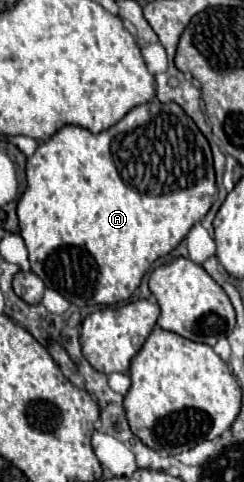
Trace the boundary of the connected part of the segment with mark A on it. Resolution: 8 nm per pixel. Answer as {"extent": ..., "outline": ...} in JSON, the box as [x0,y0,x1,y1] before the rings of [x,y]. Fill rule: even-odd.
{"extent":[18,103,218,307],"outline":[[[176,103],[138,105],[130,113],[126,113],[116,125],[112,125],[110,129],[100,131],[100,133],[92,133],[78,125],[64,125],[56,135],[50,137],[50,141],[40,143],[36,153],[32,157],[28,157],[26,175],[28,175],[28,187],[18,201],[18,219],[20,219],[20,235],[28,247],[30,267],[44,281],[44,285],[48,289],[60,291],[60,295],[64,295],[64,299],[68,299],[72,305],[78,305],[78,307],[112,305],[112,303],[122,303],[122,301],[130,299],[134,289],[140,285],[144,273],[150,269],[150,265],[158,257],[168,255],[170,251],[174,251],[180,245],[180,241],[188,235],[192,225],[204,219],[214,197],[218,195],[210,145],[208,145],[206,137],[200,133],[200,129],[196,127],[196,123]]]}

